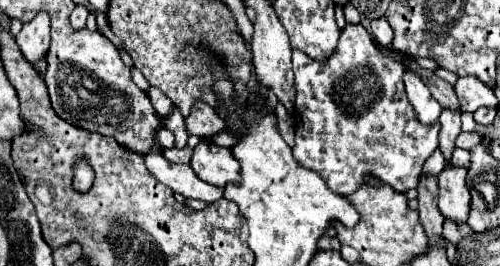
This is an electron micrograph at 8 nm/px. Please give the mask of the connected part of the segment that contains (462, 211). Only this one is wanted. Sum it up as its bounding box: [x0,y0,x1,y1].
[437,166,471,224]

